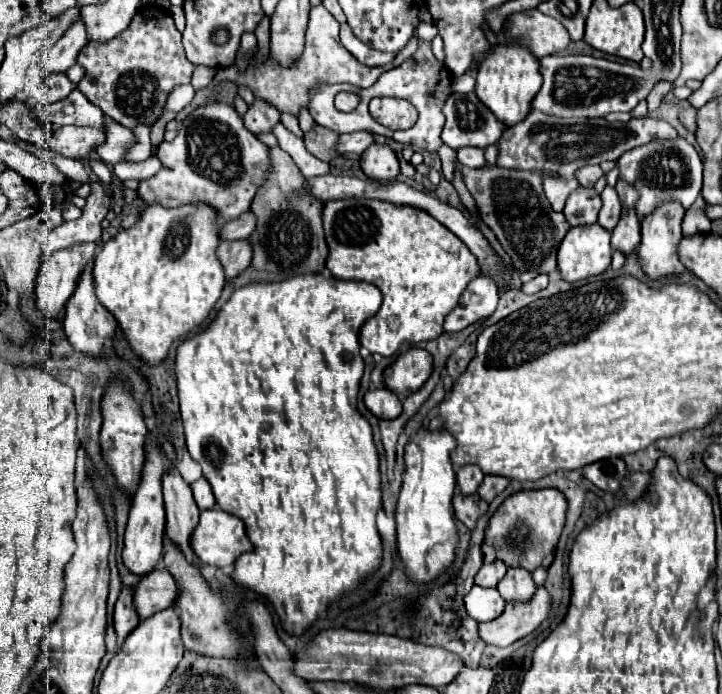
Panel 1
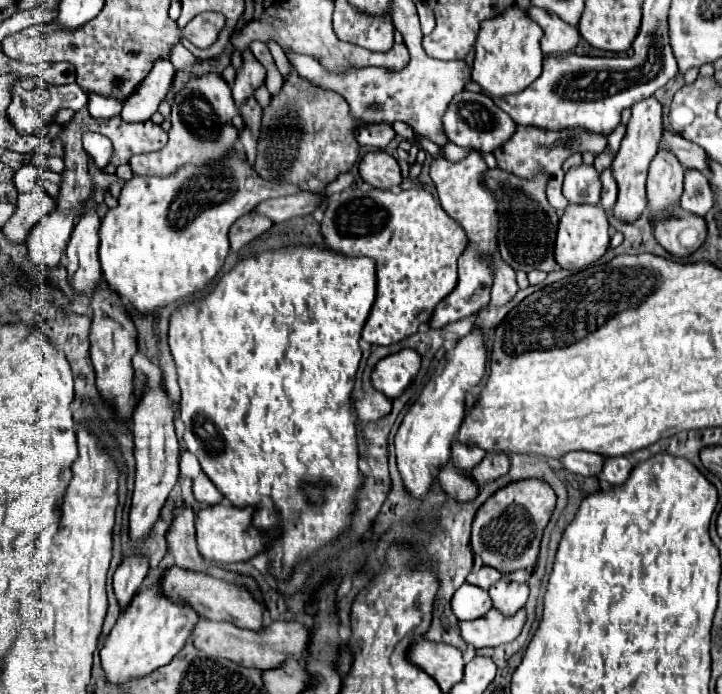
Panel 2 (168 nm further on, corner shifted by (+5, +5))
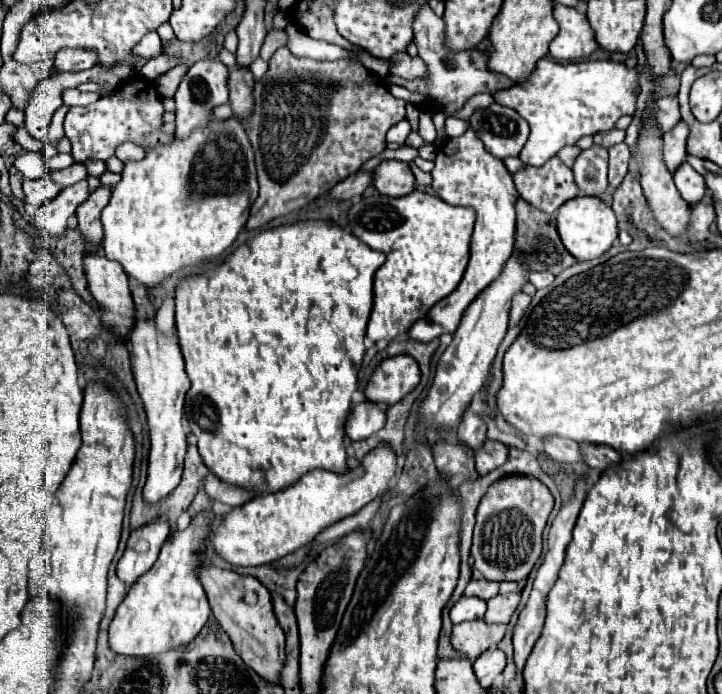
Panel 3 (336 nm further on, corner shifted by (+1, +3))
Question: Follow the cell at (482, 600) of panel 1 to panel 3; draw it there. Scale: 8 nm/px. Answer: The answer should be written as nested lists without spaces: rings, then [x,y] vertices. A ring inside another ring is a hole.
[[[462,597],[450,609],[450,619],[452,619],[452,623],[474,621],[474,619],[482,619],[484,613],[486,613],[486,601],[482,601],[478,597]]]

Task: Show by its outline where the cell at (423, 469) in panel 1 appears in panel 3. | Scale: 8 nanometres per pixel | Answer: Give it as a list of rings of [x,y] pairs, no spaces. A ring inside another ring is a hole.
[[[514,251],[508,263],[502,267],[502,275],[490,287],[486,287],[486,291],[482,291],[482,295],[478,295],[478,299],[474,299],[474,303],[466,309],[466,315],[462,315],[460,327],[456,329],[452,343],[438,361],[434,385],[422,403],[424,427],[432,423],[432,427],[436,429],[452,429],[462,419],[462,413],[472,401],[474,393],[478,393],[486,383],[498,345],[508,331],[510,299],[528,283],[528,273],[530,271],[526,271],[522,255]]]

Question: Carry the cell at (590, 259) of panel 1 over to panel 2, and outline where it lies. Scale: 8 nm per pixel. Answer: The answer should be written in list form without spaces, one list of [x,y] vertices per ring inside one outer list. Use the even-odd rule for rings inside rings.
[[[568,205],[558,225],[558,237],[556,237],[556,247],[554,247],[556,263],[562,269],[570,269],[570,271],[586,269],[588,265],[596,263],[610,245],[608,227],[610,225],[608,225],[602,205]]]

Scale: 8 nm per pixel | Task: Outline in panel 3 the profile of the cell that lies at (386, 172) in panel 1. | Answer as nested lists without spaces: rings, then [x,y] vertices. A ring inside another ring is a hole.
[[[384,161],[374,169],[374,187],[386,197],[404,197],[414,191],[416,179],[408,163]]]

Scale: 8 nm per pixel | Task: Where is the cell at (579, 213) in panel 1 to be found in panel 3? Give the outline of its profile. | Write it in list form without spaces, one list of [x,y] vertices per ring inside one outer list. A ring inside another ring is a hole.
[[[592,145],[576,157],[572,167],[576,185],[582,195],[600,197],[608,187],[608,151],[602,145]]]

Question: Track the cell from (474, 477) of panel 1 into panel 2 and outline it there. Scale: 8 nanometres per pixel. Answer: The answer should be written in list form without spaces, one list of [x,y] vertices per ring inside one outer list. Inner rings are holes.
[[[458,441],[452,443],[452,465],[464,473],[470,473],[474,465],[478,465],[484,459],[484,451],[480,447],[468,447]]]

